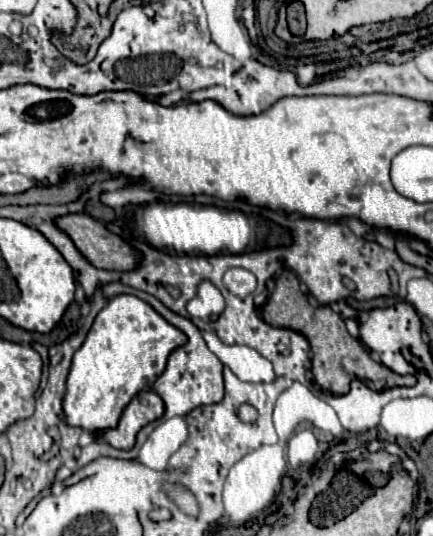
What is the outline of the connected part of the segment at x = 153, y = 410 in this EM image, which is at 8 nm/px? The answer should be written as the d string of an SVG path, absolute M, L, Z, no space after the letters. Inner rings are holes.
M154 390L138 392L132 402L124 408L118 426L102 430L98 436L106 444L122 450L130 450L134 446L136 434L142 426L158 420L164 414L164 402Z

